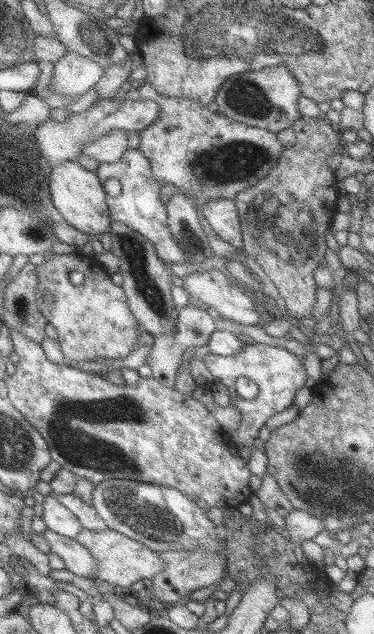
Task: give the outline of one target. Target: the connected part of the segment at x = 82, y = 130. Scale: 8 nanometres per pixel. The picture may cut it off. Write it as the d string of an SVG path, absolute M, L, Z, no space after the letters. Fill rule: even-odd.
M101 99L98 105L92 105L84 113L71 114L65 122L48 120L46 123L35 126L33 130L33 143L42 156L48 161L77 161L84 143L99 139L112 131L140 130L143 131L152 122L158 120L160 110L153 100Z

